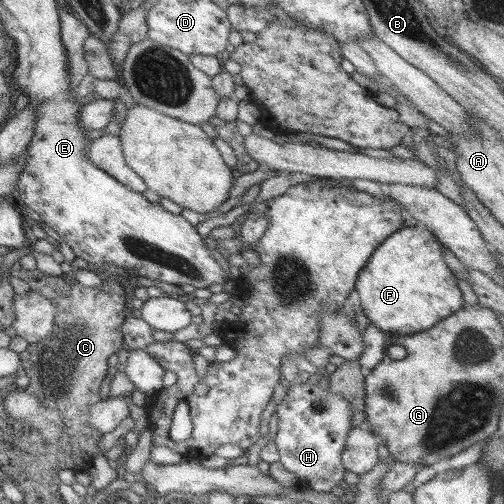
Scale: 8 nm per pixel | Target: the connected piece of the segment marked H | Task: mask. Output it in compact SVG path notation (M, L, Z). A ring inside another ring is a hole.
M307 382L302 384L290 384L284 399L276 404L276 416L278 416L278 433L274 438L279 452L279 461L288 472L296 475L301 485L306 489L312 489L319 493L329 493L332 488L339 486L345 477L347 470L341 461L341 454L345 447L345 440L353 427L351 423L351 408L348 401L329 389L322 389Z

